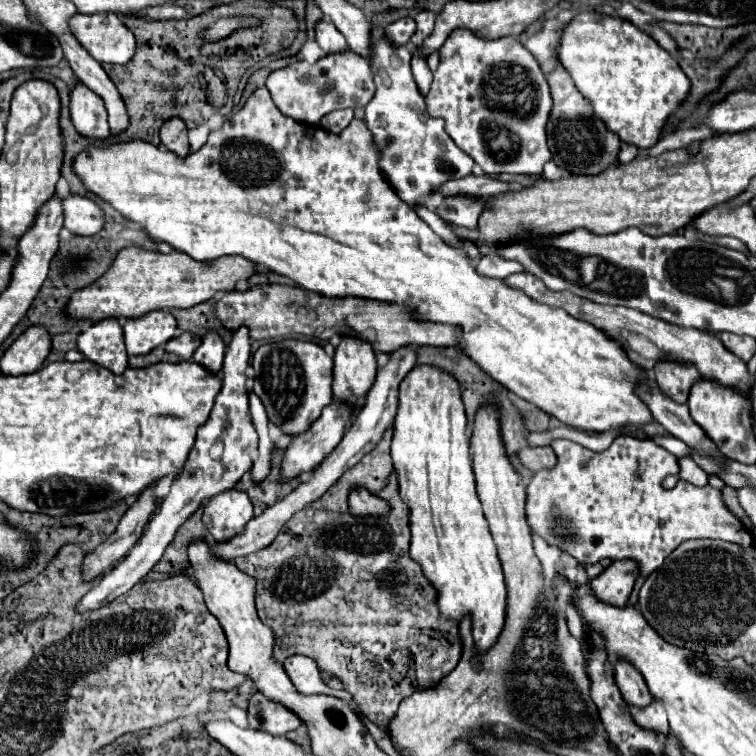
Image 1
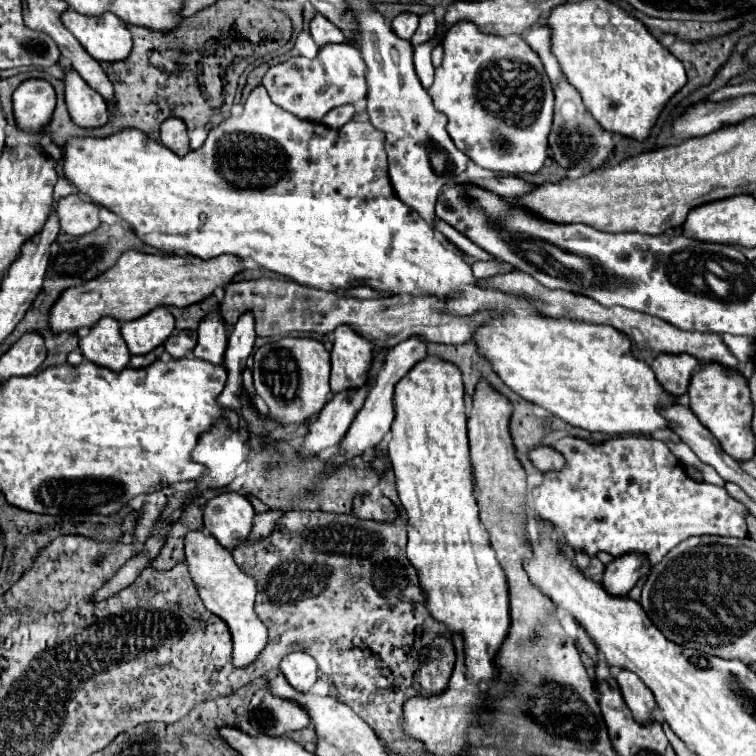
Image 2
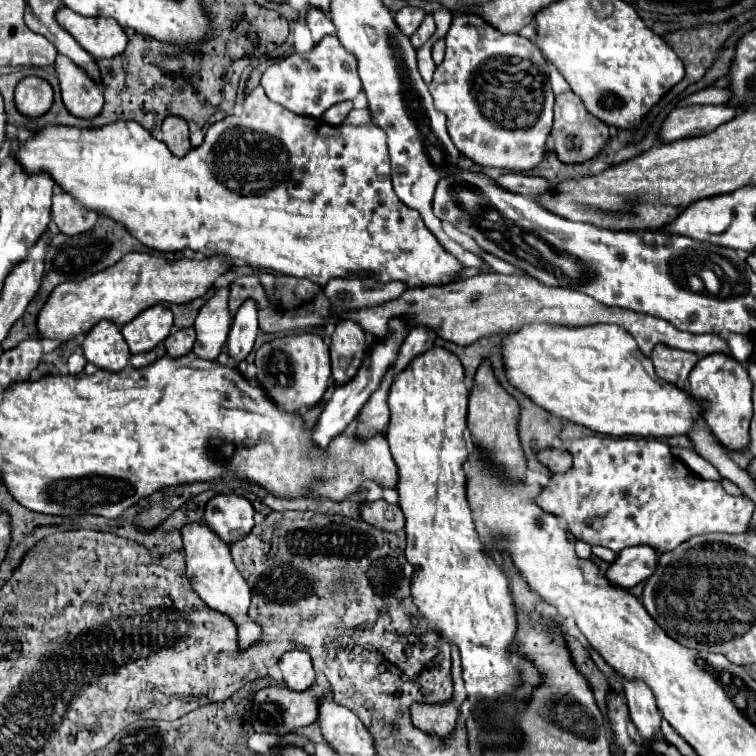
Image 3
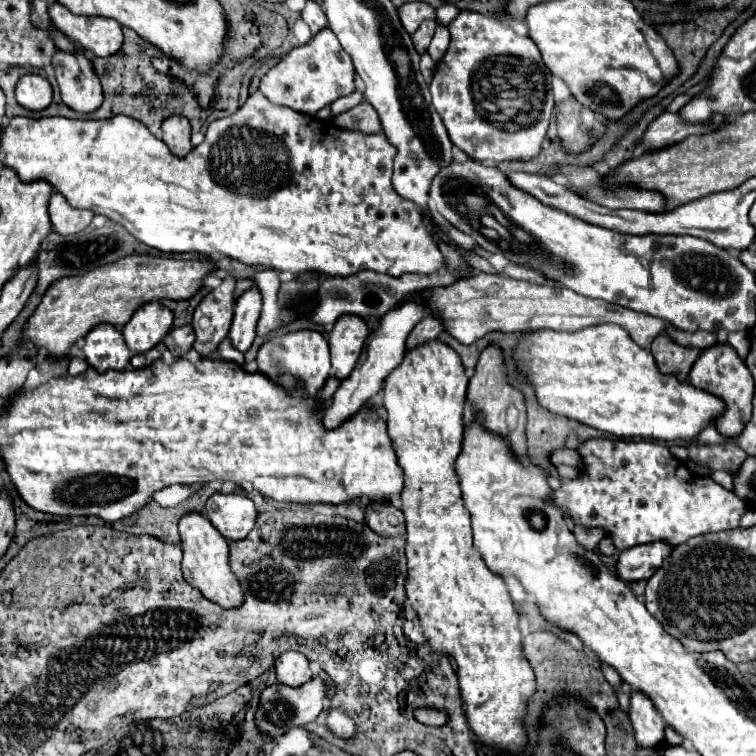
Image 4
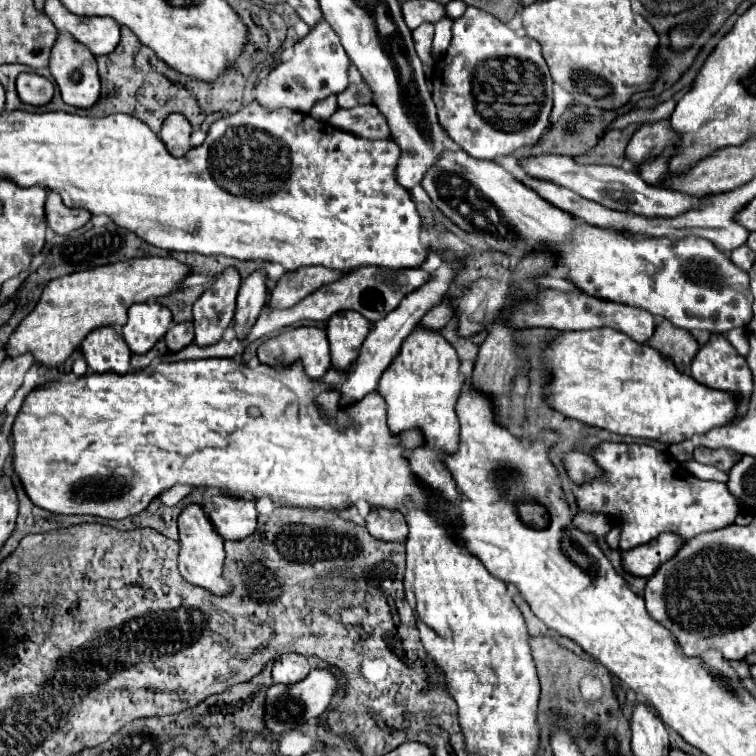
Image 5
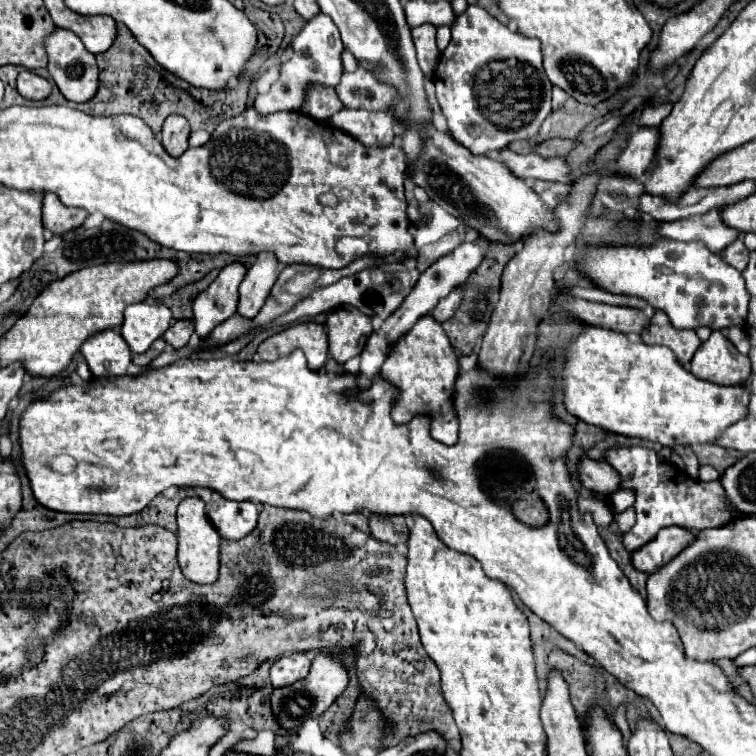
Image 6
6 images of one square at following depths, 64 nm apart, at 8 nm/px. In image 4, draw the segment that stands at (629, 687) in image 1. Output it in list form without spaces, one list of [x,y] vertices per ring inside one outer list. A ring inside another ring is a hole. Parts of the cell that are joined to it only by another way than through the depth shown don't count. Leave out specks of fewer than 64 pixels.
[[[632,690],[628,716],[640,750],[654,750],[664,742],[664,720],[644,692]]]

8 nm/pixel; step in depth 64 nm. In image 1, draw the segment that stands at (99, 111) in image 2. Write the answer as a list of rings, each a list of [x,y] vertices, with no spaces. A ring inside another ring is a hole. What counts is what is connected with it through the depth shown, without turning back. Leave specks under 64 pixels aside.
[[[82,82],[70,90],[70,116],[76,130],[84,136],[106,138],[110,134],[104,100]]]

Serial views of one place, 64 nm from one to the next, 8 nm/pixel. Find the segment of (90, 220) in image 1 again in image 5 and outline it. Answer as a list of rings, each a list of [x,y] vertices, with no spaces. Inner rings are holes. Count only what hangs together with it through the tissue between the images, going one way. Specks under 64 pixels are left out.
[[[48,192],[46,198],[46,222],[48,228],[54,230],[56,234],[68,234],[80,226],[84,226],[90,220],[90,212],[78,210],[78,208],[66,208],[60,196],[56,192]]]

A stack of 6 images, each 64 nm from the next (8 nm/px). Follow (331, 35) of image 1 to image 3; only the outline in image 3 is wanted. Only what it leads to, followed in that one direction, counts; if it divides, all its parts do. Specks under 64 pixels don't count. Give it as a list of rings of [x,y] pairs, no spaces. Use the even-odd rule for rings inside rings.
[[[308,8],[308,14],[306,14],[306,24],[310,26],[312,30],[312,38],[314,42],[318,42],[322,36],[326,34],[336,34],[336,28],[334,24],[330,22],[330,18],[320,10],[320,8]]]

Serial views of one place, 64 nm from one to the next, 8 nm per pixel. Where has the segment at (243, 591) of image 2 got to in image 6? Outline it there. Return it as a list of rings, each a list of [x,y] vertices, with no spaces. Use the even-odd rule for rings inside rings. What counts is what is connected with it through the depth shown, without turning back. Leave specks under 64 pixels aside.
[[[188,496],[178,504],[178,564],[192,582],[210,584],[218,578],[218,550],[220,550],[220,534],[212,528],[204,500],[200,496]]]

